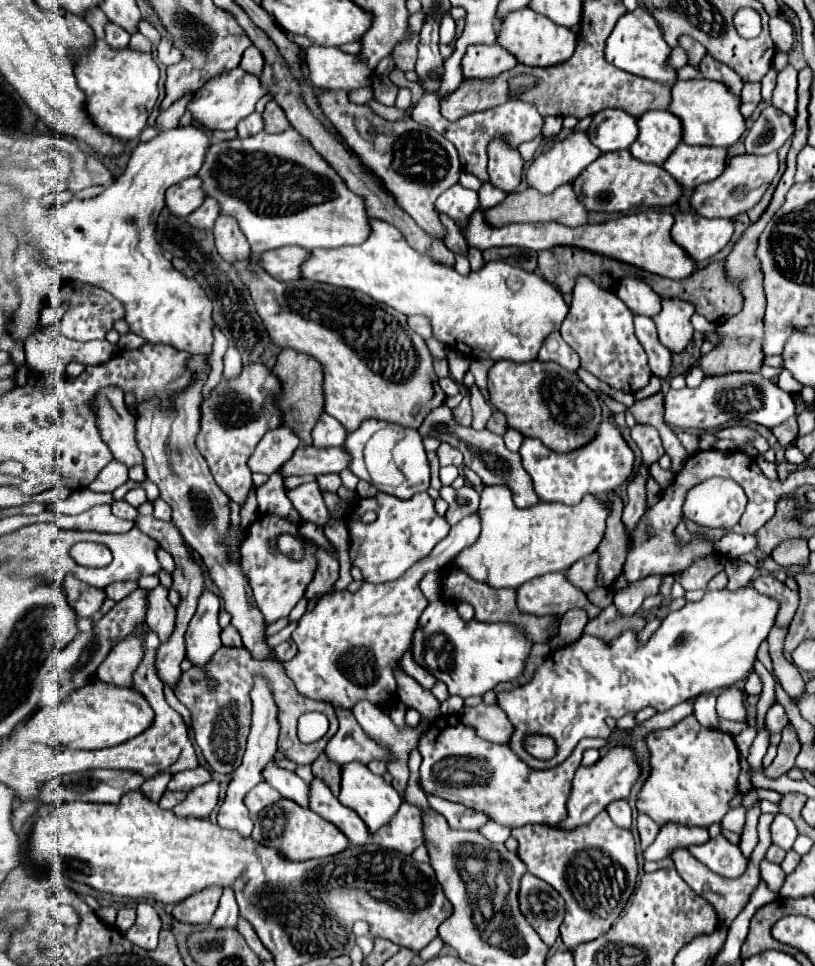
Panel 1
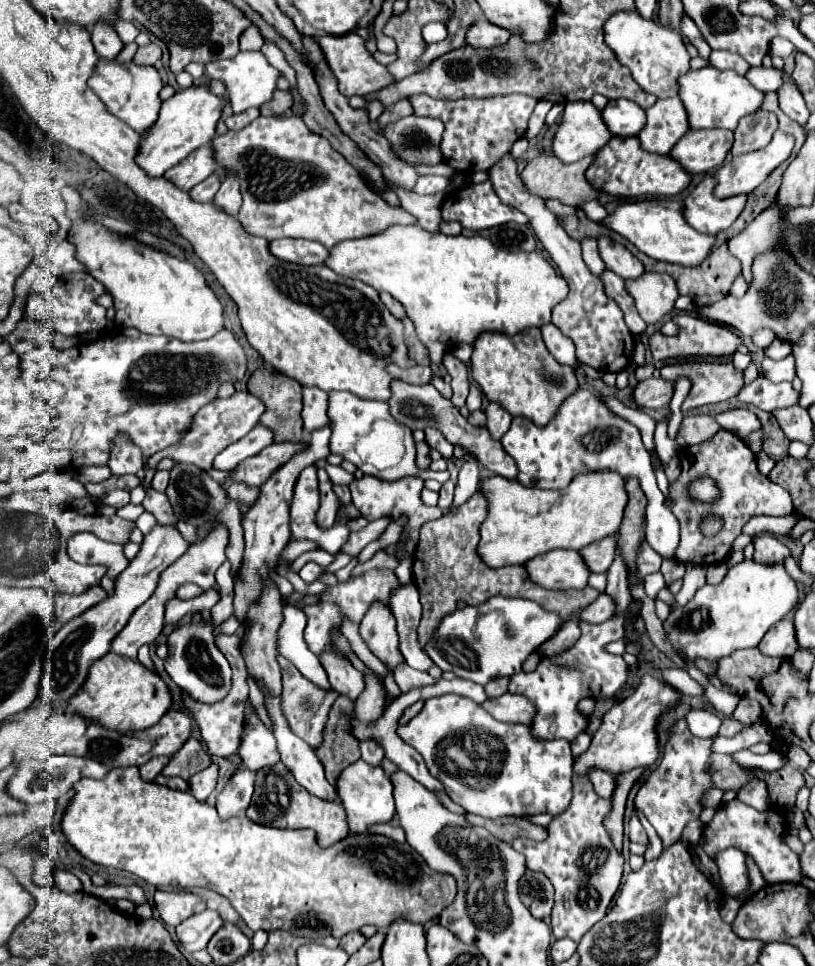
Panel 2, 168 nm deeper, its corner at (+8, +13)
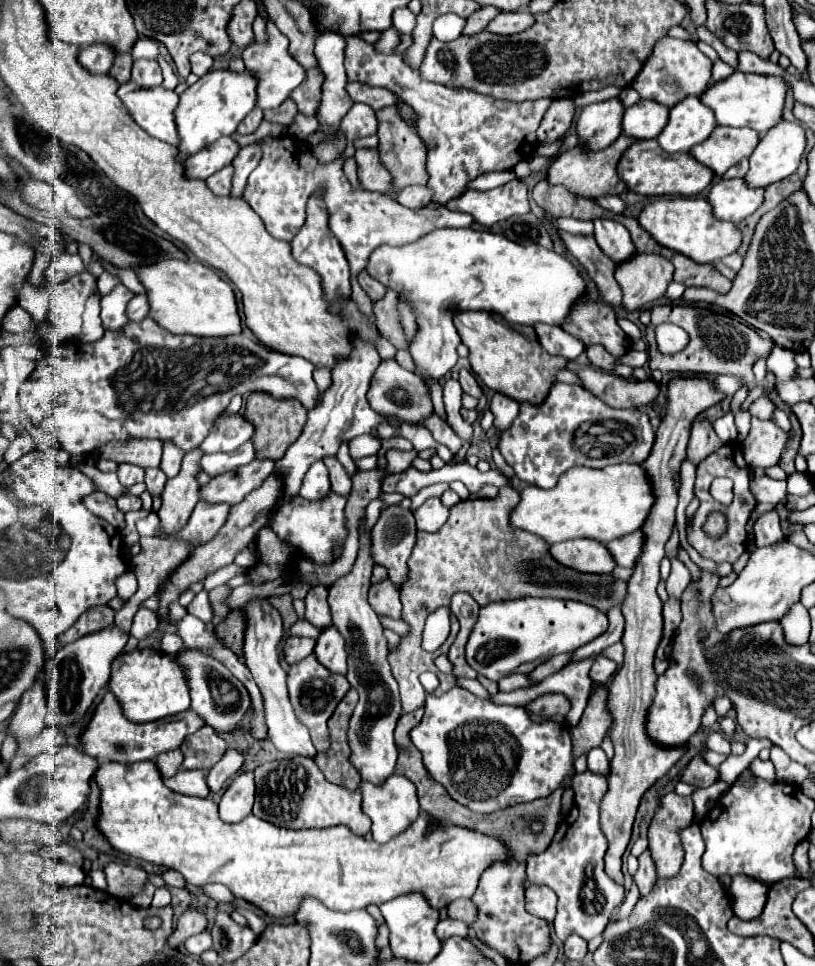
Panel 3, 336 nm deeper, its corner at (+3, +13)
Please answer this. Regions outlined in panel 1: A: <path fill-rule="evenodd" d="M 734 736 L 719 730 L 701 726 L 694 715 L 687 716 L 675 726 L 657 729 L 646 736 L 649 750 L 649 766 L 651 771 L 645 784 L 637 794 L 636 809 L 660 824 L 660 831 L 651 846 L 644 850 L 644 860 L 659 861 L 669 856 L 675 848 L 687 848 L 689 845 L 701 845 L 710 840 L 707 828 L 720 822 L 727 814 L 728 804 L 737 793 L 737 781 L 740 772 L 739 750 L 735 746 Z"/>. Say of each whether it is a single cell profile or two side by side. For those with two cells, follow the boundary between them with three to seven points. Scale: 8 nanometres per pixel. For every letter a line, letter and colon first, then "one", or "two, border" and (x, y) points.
A: two, border (660, 827), (670, 820), (690, 826), (703, 826), (706, 829)

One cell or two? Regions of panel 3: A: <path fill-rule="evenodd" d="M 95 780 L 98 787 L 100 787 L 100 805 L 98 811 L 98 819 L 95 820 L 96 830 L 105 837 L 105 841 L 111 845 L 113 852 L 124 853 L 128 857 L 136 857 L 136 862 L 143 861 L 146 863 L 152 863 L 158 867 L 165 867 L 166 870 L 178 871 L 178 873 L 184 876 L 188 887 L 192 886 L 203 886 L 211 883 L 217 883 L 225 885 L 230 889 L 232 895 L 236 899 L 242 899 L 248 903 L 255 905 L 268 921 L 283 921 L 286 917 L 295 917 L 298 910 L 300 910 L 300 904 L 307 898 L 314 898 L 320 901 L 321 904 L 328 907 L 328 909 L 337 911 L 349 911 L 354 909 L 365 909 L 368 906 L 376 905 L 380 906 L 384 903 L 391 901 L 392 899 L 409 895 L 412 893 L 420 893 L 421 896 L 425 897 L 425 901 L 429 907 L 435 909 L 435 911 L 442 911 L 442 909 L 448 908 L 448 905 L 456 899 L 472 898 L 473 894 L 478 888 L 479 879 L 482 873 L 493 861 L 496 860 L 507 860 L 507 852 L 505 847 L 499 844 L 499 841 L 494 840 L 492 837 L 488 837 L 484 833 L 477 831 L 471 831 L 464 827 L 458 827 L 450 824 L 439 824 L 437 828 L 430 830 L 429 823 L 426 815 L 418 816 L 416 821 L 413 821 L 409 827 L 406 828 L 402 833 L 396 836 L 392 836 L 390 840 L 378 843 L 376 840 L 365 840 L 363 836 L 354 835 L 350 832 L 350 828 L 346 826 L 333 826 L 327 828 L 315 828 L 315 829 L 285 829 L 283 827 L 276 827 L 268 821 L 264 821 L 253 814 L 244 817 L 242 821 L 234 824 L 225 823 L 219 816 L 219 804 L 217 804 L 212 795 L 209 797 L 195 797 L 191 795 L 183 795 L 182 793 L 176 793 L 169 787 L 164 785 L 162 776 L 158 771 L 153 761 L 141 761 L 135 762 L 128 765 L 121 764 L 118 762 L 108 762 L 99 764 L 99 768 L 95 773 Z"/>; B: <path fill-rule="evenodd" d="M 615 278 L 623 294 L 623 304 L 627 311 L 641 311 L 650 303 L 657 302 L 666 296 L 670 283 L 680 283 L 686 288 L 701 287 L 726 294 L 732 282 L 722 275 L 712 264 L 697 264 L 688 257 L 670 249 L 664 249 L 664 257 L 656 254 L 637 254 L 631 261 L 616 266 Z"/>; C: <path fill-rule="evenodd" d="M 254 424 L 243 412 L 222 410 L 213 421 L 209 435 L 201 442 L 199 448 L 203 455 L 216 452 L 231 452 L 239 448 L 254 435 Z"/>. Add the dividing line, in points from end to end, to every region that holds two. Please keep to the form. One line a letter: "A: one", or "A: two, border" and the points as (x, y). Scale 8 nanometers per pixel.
A: one
B: two, border (664, 256), (671, 262), (674, 269), (672, 273), (673, 281)
C: one

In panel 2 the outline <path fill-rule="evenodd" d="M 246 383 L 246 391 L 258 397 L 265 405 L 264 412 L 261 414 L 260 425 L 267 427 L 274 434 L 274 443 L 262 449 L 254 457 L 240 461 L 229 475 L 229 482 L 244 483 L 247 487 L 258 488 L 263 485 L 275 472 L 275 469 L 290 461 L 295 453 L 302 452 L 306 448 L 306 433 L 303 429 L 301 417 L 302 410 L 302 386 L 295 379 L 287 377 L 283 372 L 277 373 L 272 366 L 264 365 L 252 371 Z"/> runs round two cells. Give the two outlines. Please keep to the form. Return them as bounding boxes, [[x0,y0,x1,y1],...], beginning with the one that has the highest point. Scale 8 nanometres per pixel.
[[246,365,306,443],[229,442,305,488]]

